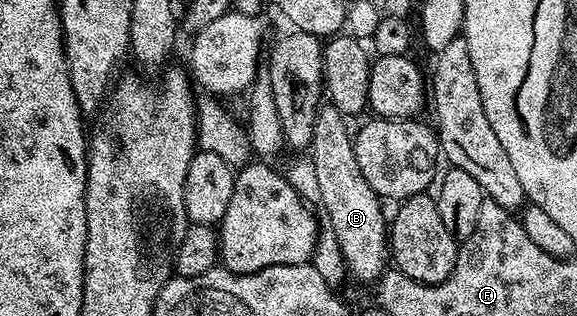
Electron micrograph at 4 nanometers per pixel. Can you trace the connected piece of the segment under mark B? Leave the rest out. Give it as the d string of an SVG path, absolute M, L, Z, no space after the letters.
M319 106L312 125L308 158L316 169L321 210L332 221L349 278L359 284L373 284L388 267L388 215L382 212L383 200L374 192L372 185L364 181L360 165L356 165L352 131L346 128L346 123L347 116L342 115L340 109Z

